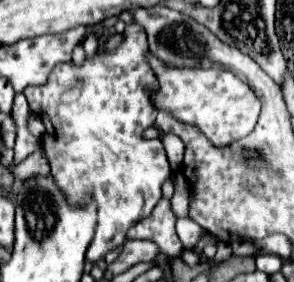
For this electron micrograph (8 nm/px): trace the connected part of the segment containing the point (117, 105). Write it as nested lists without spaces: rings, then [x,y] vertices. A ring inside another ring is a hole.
[[[132,23],[126,25],[124,35],[124,41],[114,53],[96,53],[94,59],[86,59],[82,67],[74,67],[74,63],[58,63],[52,69],[46,85],[30,85],[24,89],[30,109],[42,117],[48,129],[42,139],[42,147],[50,159],[56,187],[60,189],[60,193],[64,193],[64,199],[72,207],[84,207],[88,203],[96,205],[96,233],[86,251],[86,259],[92,265],[96,265],[102,257],[106,257],[112,249],[120,247],[126,241],[126,231],[130,225],[150,215],[150,211],[162,197],[162,183],[172,173],[162,141],[142,139],[142,131],[154,125],[156,119],[156,109],[152,107],[146,91],[158,85],[152,69],[148,69],[148,63],[144,59],[144,53],[148,49],[146,33],[140,25]]]

